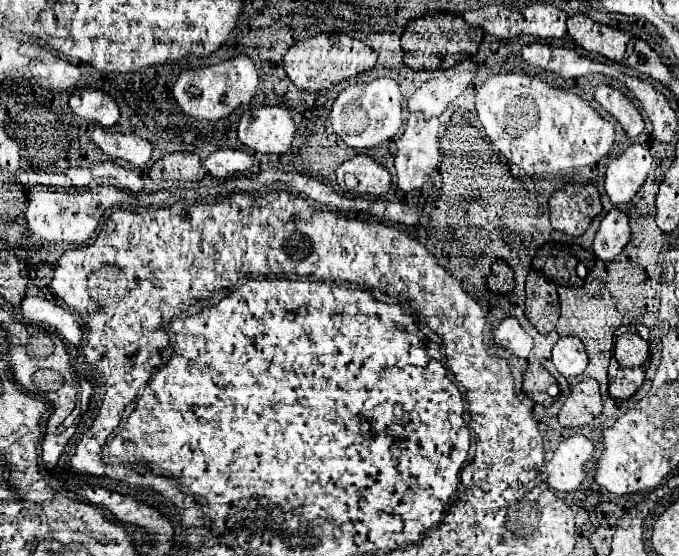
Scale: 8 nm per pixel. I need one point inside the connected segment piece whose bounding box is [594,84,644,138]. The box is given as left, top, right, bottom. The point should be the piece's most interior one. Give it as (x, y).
(618, 105)

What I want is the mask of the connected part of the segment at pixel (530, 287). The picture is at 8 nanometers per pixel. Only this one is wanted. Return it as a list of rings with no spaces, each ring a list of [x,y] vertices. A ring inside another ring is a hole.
[[[530,272],[526,278],[526,318],[540,334],[552,332],[560,318],[556,284],[538,272]]]

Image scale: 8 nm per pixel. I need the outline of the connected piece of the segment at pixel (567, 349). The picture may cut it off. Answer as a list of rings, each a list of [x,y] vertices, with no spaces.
[[[568,336],[568,338],[560,338],[554,344],[552,362],[562,376],[572,378],[572,376],[584,374],[588,366],[588,354],[584,350],[584,344],[578,338]]]

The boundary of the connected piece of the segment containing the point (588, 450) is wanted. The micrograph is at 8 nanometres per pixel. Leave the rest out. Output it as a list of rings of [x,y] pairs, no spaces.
[[[572,436],[560,442],[558,450],[552,456],[548,482],[556,490],[576,490],[590,472],[594,462],[594,444],[584,436]]]

